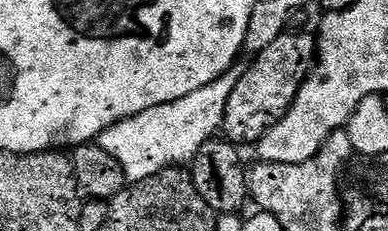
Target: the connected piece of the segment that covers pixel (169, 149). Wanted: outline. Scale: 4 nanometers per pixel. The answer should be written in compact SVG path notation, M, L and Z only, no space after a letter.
M236 63L220 79L192 91L182 99L149 108L140 115L118 121L101 134L98 143L120 163L127 182L131 184L150 178L164 169L189 164L208 138L221 130L228 98L247 71L248 64Z

